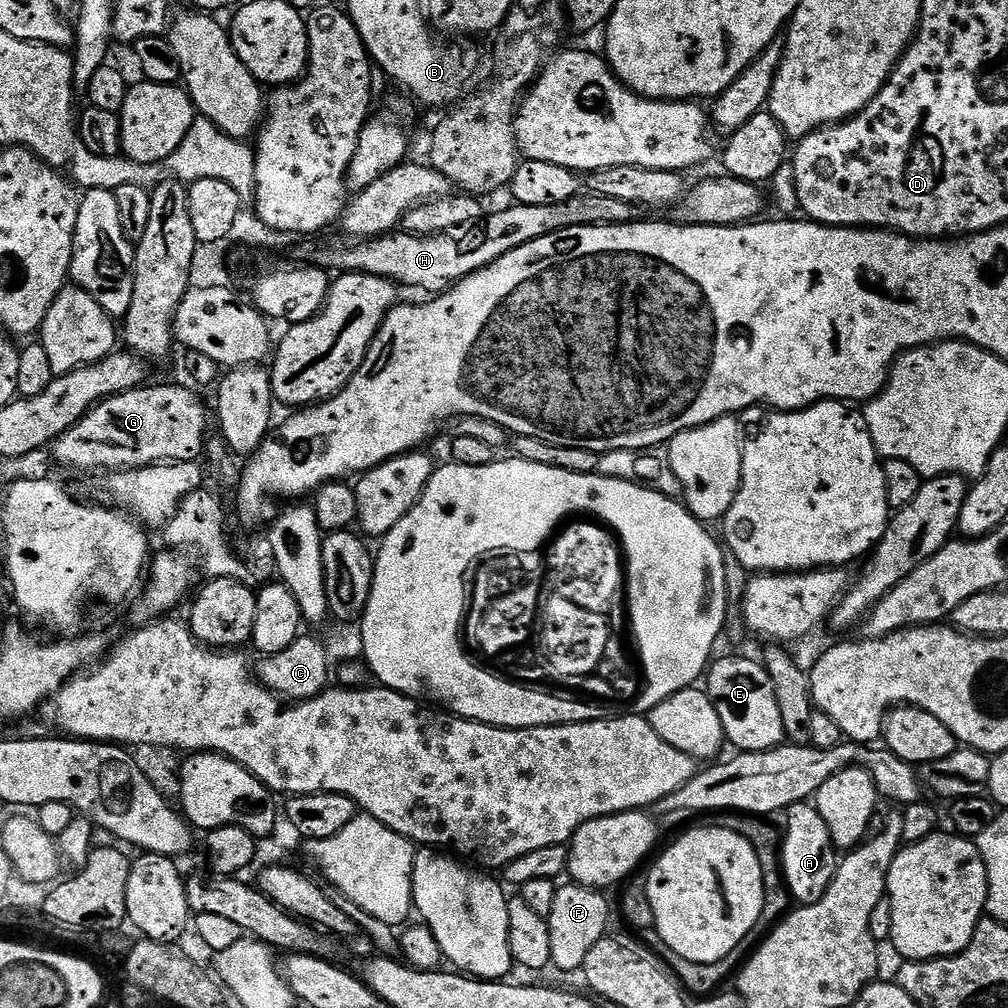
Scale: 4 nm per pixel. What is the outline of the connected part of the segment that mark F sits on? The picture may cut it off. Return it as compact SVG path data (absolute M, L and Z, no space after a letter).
M568 882L568 885L557 887L556 897L554 898L554 910L546 919L550 926L550 954L552 964L562 970L574 970L584 967L586 954L590 954L590 949L600 940L605 939L608 928L608 900L603 891L595 888L583 888L581 884Z

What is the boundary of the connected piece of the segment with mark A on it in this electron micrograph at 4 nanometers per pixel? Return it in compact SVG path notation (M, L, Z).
M815 803L796 804L787 809L787 816L788 825L782 828L782 880L787 884L791 899L797 905L813 904L818 902L818 898L822 898L822 894L826 894L834 878L838 852Z

